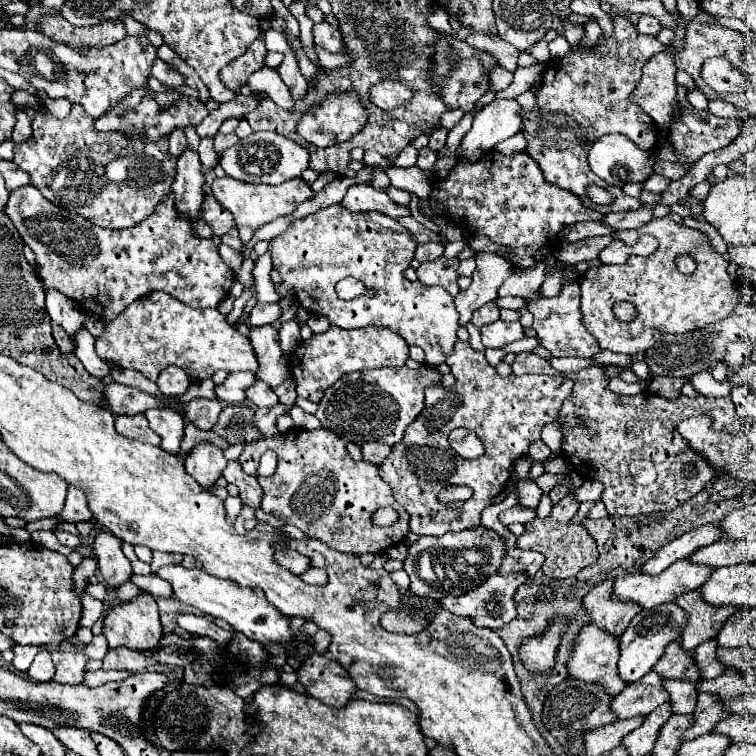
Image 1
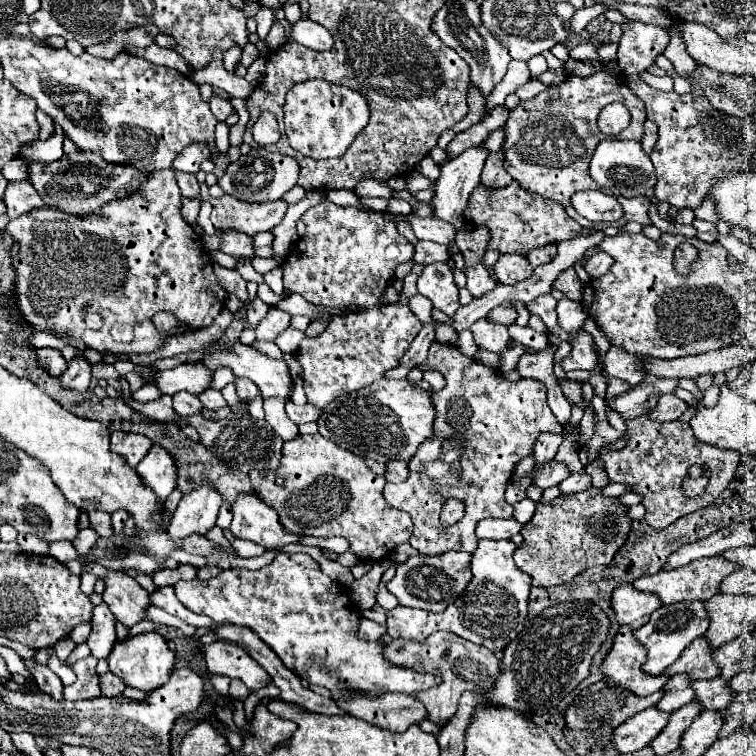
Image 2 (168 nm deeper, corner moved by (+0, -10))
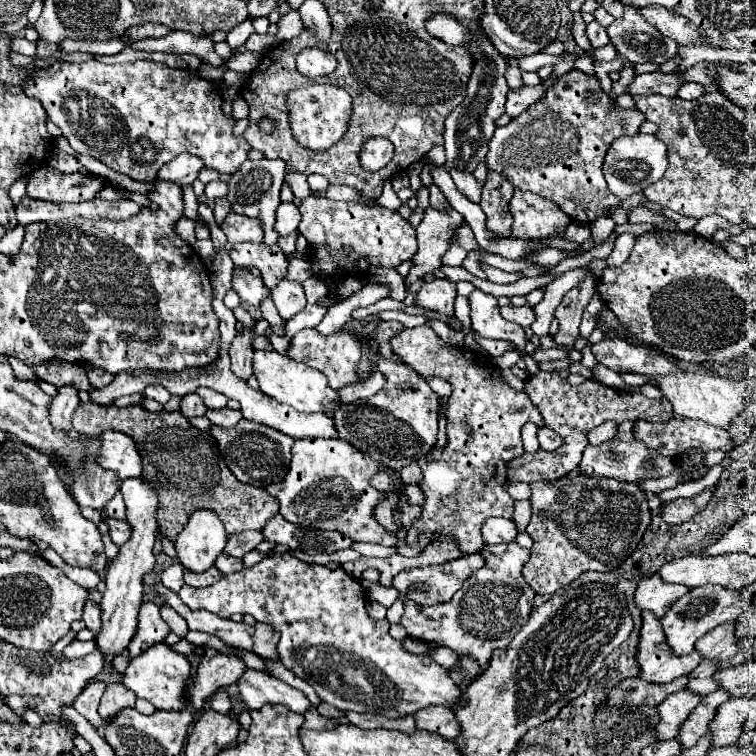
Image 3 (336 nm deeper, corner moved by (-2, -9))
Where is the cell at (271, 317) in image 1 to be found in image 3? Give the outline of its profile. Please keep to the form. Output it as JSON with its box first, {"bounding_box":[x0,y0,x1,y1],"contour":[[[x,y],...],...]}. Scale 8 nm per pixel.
{"bounding_box":[232,267,268,307],"contour":[[[234,267],[232,273],[232,289],[238,293],[238,297],[248,303],[258,307],[264,297],[268,297],[268,289],[264,287],[260,275],[250,273],[246,267]]]}

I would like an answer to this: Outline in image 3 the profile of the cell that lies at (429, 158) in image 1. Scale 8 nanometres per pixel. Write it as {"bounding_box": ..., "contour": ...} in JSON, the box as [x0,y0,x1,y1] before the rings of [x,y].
{"bounding_box":[506,85,548,117],"contour":[[[536,85],[536,87],[520,87],[514,91],[508,91],[508,101],[506,101],[506,113],[516,117],[522,111],[526,111],[530,105],[542,101],[542,95],[546,95],[548,87],[546,85]]]}

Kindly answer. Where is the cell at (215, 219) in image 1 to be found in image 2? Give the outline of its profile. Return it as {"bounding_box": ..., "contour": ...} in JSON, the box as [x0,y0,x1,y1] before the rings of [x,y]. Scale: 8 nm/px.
{"bounding_box":[218,230,254,258],"contour":[[[228,230],[218,236],[222,238],[222,246],[220,246],[222,252],[230,256],[246,256],[246,258],[254,256],[252,238],[248,238],[248,234],[240,234],[238,230]]]}

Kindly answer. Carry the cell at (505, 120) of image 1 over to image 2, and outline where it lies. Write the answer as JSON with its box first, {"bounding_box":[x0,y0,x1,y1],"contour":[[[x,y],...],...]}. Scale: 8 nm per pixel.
{"bounding_box":[432,144,488,228],"contour":[[[484,144],[464,150],[458,158],[452,158],[442,166],[442,174],[436,182],[436,196],[432,200],[436,218],[442,218],[456,228],[462,228],[466,222],[462,218],[468,204],[470,192],[480,184],[480,174],[488,150]]]}

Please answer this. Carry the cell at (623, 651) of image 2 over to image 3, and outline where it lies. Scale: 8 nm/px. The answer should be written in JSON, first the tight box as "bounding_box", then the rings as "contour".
{"bounding_box":[638,611,702,683],"contour":[[[642,611],[642,631],[638,643],[638,661],[640,661],[640,679],[650,683],[670,683],[676,677],[692,673],[702,655],[692,651],[688,655],[676,657],[670,653],[670,645],[666,645],[666,635],[662,633],[660,619],[654,617],[650,611]]]}

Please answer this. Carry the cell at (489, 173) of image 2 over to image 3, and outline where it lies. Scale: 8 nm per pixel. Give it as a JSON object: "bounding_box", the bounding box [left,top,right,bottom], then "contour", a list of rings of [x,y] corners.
{"bounding_box":[480,173,514,237],"contour":[[[488,173],[480,207],[488,217],[488,229],[502,237],[510,235],[512,221],[514,221],[510,217],[510,209],[508,209],[510,197],[512,197],[512,185],[508,181],[504,181],[500,175]]]}

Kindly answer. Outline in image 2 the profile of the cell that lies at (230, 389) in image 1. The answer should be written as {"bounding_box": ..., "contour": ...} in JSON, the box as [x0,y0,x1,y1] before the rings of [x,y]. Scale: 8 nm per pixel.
{"bounding_box":[198,390,226,410],"contour":[[[204,390],[198,398],[200,398],[202,406],[208,408],[208,410],[218,410],[218,408],[226,406],[226,400],[222,398],[220,390]]]}

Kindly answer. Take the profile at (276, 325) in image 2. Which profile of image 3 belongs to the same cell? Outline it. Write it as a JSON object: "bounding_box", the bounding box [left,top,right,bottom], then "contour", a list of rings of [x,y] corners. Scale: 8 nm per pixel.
{"bounding_box":[270,279,306,319],"contour":[[[284,279],[272,293],[270,297],[274,299],[274,305],[280,313],[282,319],[292,319],[298,311],[306,307],[306,295],[304,287],[298,281],[288,281]]]}

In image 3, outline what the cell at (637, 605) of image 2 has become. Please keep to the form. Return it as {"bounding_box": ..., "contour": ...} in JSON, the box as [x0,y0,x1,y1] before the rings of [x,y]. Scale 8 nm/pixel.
{"bounding_box":[634,575,688,617],"contour":[[[652,575],[652,577],[640,581],[634,599],[640,609],[650,609],[656,613],[656,617],[662,617],[662,615],[666,615],[670,605],[686,593],[688,593],[686,587],[666,583],[658,575]]]}

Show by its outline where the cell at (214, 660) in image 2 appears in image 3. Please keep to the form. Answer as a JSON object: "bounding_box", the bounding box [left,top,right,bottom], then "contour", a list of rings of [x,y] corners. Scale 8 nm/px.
{"bounding_box":[238,669,312,713],"contour":[[[246,669],[238,681],[238,687],[250,709],[262,709],[264,705],[286,705],[294,713],[306,713],[306,709],[312,707],[302,691],[254,669]]]}

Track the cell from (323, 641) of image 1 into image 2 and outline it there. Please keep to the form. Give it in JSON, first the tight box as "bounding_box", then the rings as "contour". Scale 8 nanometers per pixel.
{"bounding_box":[356,618,386,642],"contour":[[[360,618],[360,622],[358,622],[358,630],[356,630],[356,636],[358,636],[360,640],[374,642],[374,640],[378,640],[384,632],[386,632],[386,626],[380,626],[380,624],[376,624],[376,622],[368,620],[368,618]]]}

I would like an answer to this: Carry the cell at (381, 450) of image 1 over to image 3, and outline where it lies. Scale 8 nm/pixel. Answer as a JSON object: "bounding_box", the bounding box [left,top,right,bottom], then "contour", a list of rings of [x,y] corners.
{"bounding_box":[402,463,422,485],"contour":[[[411,463],[410,467],[402,469],[402,481],[404,481],[406,485],[417,485],[422,477],[422,471],[417,463]]]}

